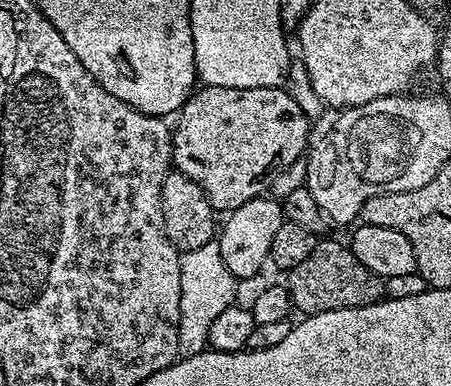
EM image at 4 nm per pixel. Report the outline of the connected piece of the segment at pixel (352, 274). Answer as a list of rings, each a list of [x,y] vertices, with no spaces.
[[[337,239],[318,241],[310,255],[289,270],[287,279],[291,301],[302,316],[366,307],[381,302],[385,293],[385,280],[371,273],[351,248]]]

